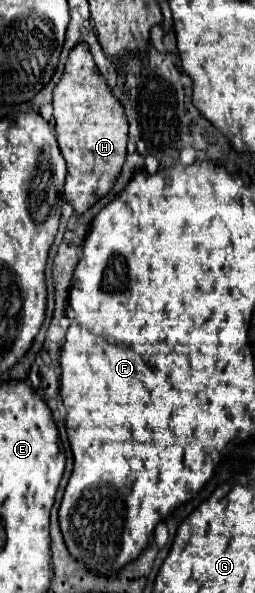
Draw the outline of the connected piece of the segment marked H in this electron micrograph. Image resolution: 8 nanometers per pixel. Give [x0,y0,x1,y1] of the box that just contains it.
[53,44,127,216]

